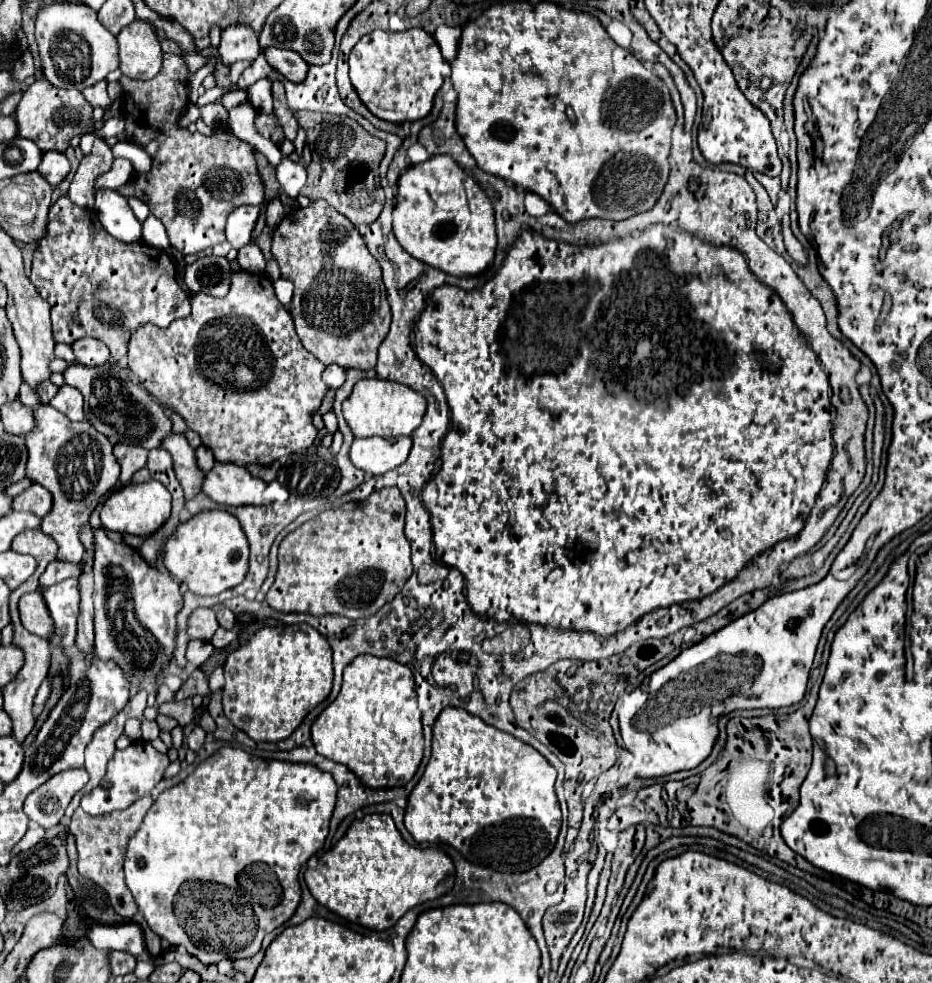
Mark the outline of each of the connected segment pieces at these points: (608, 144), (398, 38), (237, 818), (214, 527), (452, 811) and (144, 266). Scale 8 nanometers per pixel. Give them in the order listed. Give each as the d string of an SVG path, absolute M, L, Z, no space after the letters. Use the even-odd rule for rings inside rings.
M516 1L510 5L496 5L484 11L480 17L470 19L462 27L462 39L456 59L452 61L452 83L458 93L458 105L456 105L456 129L462 135L468 151L476 159L478 167L490 175L502 177L512 181L514 185L524 187L526 191L532 191L540 195L544 201L552 205L552 209L562 215L568 223L578 223L582 219L598 217L598 219L610 219L610 221L622 221L630 215L638 215L654 207L658 201L666 179L670 175L670 133L676 123L676 109L672 105L668 87L658 79L652 71L648 71L640 59L634 57L628 49L616 45L606 29L588 13L574 13L566 11L554 3L528 3L528 1ZM566 109L572 109L576 115L576 123L572 123L566 115Z
M376 29L356 43L348 63L350 81L362 103L372 115L390 123L424 119L432 111L434 95L444 83L440 47L424 29L408 29L402 33Z
M222 747L218 749L212 757L202 761L182 783L178 783L172 789L166 789L150 807L148 815L144 817L140 829L128 843L126 851L126 861L124 861L124 875L126 875L126 885L134 895L134 901L140 909L144 911L144 919L148 921L148 927L160 937L166 939L174 947L186 947L190 955L200 959L202 963L218 963L222 959L242 959L242 957L254 957L260 951L264 935L270 931L278 929L284 925L294 911L300 905L300 883L298 883L298 873L300 867L318 851L322 849L326 835L328 835L328 823L334 811L336 803L336 783L328 773L318 771L316 767L310 767L308 763L286 763L286 761L264 761L256 755L250 755L242 749L232 749L232 747ZM196 881L208 881L208 883L220 883L224 887L230 887L232 891L212 891L212 889L194 889Z
M214 509L202 511L178 525L178 531L170 535L164 549L164 565L172 577L186 583L196 595L220 595L230 587L242 583L248 567L248 543L234 515Z
M446 707L434 723L432 757L418 785L408 797L404 825L414 841L448 843L458 849L470 863L502 873L528 871L542 863L554 849L562 813L554 793L556 769L534 747L516 739L510 733L484 723L466 709Z
M66 195L50 207L48 235L40 241L34 253L30 281L50 303L52 331L58 343L74 343L80 337L96 337L108 345L120 365L126 363L128 341L138 327L146 323L168 327L174 319L190 315L190 293L180 287L176 279L176 265L168 251L148 247L142 239L138 243L122 243L114 239L100 225L96 209L78 207Z

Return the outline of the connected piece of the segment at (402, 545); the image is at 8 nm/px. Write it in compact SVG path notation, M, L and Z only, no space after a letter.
M386 487L374 491L364 501L328 509L288 533L278 549L278 573L274 585L266 593L266 601L272 609L282 613L310 611L312 615L336 613L350 619L372 617L402 591L412 573L410 543L404 537L404 499L398 487Z

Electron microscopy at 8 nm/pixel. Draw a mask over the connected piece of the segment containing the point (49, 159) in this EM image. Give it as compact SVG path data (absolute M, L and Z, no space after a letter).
M46 151L42 155L42 163L38 167L38 173L52 185L56 187L70 171L70 163L66 159L64 153L58 153L58 151Z

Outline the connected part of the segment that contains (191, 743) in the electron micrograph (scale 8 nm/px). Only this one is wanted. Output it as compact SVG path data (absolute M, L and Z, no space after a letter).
M194 727L194 731L188 735L188 747L192 751L200 751L200 747L204 745L204 739L206 739L206 733L202 731L202 727Z

